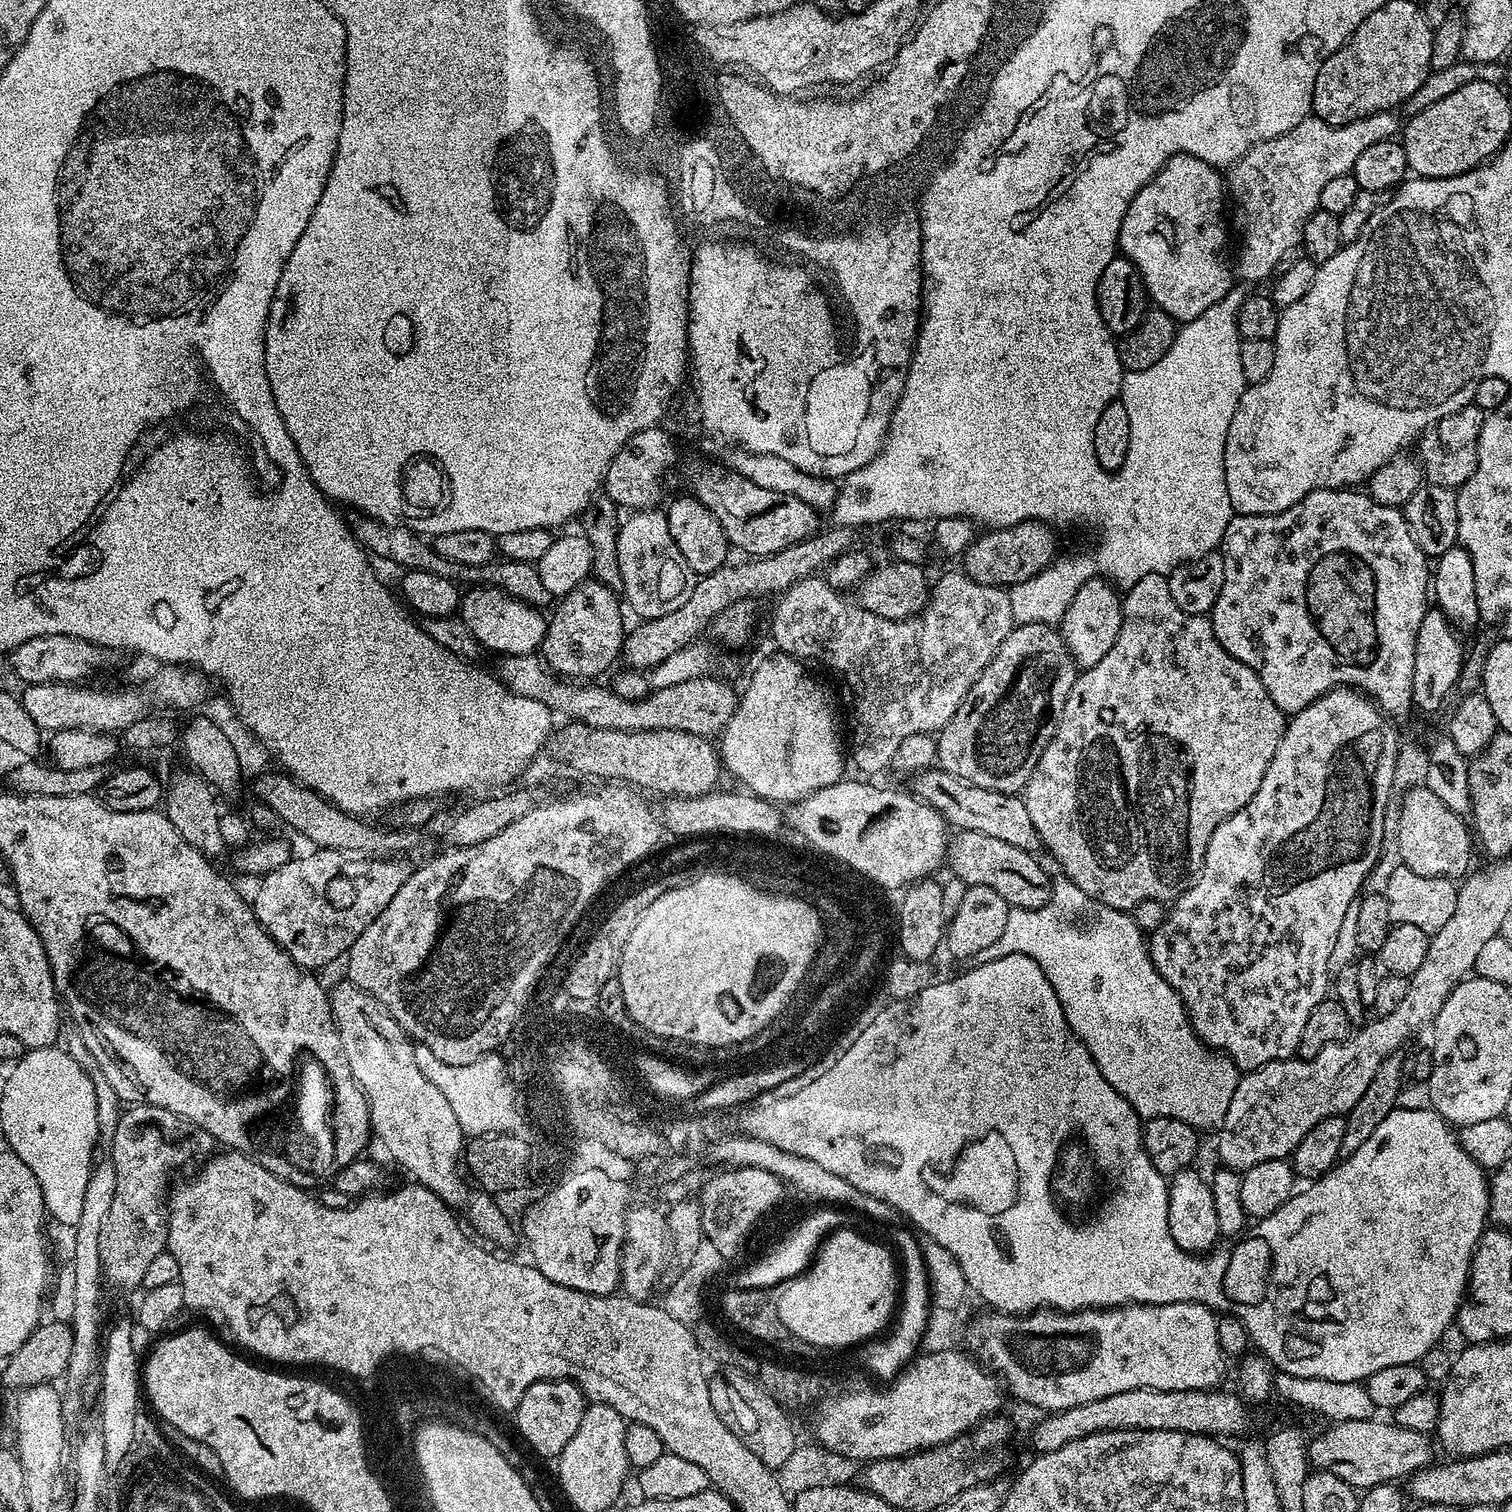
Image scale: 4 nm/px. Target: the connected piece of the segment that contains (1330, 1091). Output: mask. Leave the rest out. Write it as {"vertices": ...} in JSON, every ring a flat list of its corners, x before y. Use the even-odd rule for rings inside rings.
{"vertices":[[1379,1016,1373,1019,1374,1022,1365,1023,1350,1039,1343,1041,1341,1044,1326,1044,1323,1045,1318,1051,1320,1051,1316,1060,1300,1060,1301,1058,1289,1058,1286,1060,1275,1060,1273,1064,1268,1064,1264,1068,1258,1068,1255,1072,1249,1072,1241,1075,1236,1082,1236,1089,1234,1094,1230,1098,1230,1106,1226,1110,1222,1121,1222,1127,1220,1132,1220,1156,1225,1165,1233,1170,1243,1170,1250,1166,1258,1166,1258,1162,1266,1162,1267,1160,1282,1160,1291,1157,1292,1152,1298,1146,1298,1142,1302,1142,1302,1138,1306,1138,1306,1134,1312,1129,1313,1126,1322,1122,1324,1119,1330,1116,1345,1115,1350,1112,1352,1108,1357,1104,1358,1100,1362,1098,1362,1094,1366,1092,1366,1088,1370,1086,1371,1079,1374,1078,1378,1072,1378,1066,1386,1057,1393,1055,1406,1040,1409,1038,1410,1031,1404,1027,1404,1022,1394,1022,1388,1016]]}

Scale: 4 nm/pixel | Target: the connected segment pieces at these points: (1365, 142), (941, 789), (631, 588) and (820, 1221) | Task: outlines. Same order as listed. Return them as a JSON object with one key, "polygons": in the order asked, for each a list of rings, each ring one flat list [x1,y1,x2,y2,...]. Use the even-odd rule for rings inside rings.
{"polygons":[[[1392,110,1374,112,1349,124,1327,124,1317,116,1308,114,1280,136,1253,144,1244,156,1231,165,1232,173,1226,176,1226,192,1230,197,1230,204,1232,202,1236,207,1236,228,1240,231,1240,257,1236,260,1236,268,1240,271,1241,278,1267,281,1281,267,1280,259,1295,244,1297,247,1298,233,1304,228,1310,214,1319,209,1319,194,1326,182,1338,178,1339,175,1351,173,1357,156,1368,146,1379,140,1393,139,1401,128,1402,120]],[[943,770,917,772,911,780,911,791,925,804,935,808,953,829,990,834,990,838,1002,838,1002,842,1010,842,1010,846,1018,846,1031,853,1041,847,1040,836,1034,822,1030,822,1030,814,1019,795,979,788]],[[639,509,627,516,617,538,614,538,623,582,621,593,627,609,629,606,637,619,657,620,680,608,689,596,692,587,691,580,688,580,690,573,677,543,670,535,667,515,661,509]],[[832,1206,819,1207,802,1217,786,1234,774,1241,764,1253,752,1261,747,1268,740,1269,730,1282,735,1290,762,1289,782,1283,800,1275,809,1266,823,1240,832,1232,843,1229,849,1213]]]}

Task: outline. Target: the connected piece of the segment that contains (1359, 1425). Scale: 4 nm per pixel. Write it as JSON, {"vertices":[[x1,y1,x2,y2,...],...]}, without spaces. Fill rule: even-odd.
{"vertices":[[1376,1418,1356,1421,1339,1421,1331,1425,1330,1429,1322,1433,1316,1441,1307,1445,1307,1457,1311,1467,1316,1470,1332,1472,1343,1478,1357,1490,1367,1490,1376,1484,1393,1483,1396,1479,1408,1474,1413,1475,1417,1467,1423,1467,1429,1459,1430,1438,1425,1432,1410,1430,1395,1423,1376,1421]]}

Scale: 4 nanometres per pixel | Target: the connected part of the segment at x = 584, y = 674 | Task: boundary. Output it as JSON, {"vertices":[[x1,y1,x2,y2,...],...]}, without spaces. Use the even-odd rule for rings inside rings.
{"vertices":[[588,578,584,580,583,583,578,584,576,588,564,594,562,599,557,604,560,605,557,606,556,613,554,613,553,616,550,616,550,619,547,621,547,628,545,630,545,636,542,645,542,659,544,663,548,665,549,669,551,669,551,671,555,673,557,677,567,678,572,682,588,682,593,678,598,678,596,676,600,675,606,668,610,667,616,659,618,661,621,659,624,650,626,627,624,628,624,616,622,613,620,613,620,608,622,610,622,604,618,599,617,593,608,589,607,586,600,584,596,579]]}

